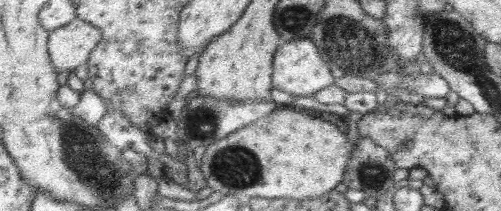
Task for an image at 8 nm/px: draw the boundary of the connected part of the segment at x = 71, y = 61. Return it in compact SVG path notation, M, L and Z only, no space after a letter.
M80 17L51 31L51 57L59 73L87 64L103 38L104 31L99 26Z

